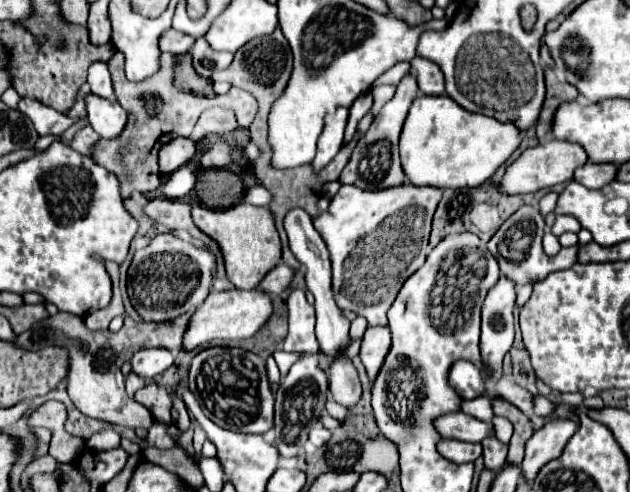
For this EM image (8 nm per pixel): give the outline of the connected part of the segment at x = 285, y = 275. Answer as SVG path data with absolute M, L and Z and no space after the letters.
M277 264L273 270L269 270L269 276L261 280L261 286L257 286L257 290L265 290L267 294L277 296L291 284L291 278L293 278L293 270L285 264Z

